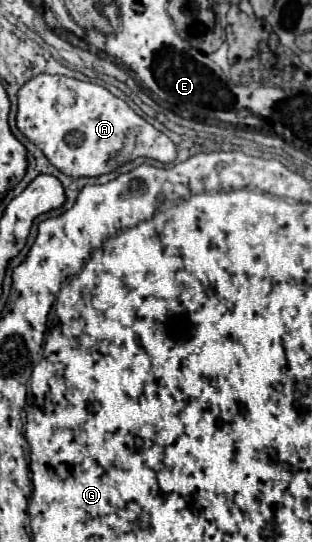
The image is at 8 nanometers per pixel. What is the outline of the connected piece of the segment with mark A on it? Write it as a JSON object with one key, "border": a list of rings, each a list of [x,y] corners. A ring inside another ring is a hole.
{"border":[[[41,73],[29,79],[17,91],[17,127],[31,143],[43,151],[53,167],[69,177],[99,177],[137,157],[151,157],[161,163],[173,163],[177,157],[175,143],[143,117],[139,117],[123,99],[115,97],[97,83],[71,79],[65,75]]]}

